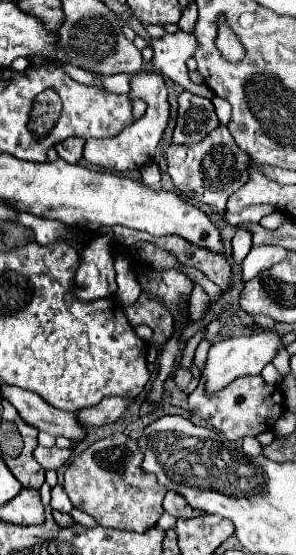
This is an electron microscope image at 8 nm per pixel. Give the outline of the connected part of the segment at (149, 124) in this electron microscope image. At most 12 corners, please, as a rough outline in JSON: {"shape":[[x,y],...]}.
{"shape":[[132,77],[132,97],[148,101],[130,135],[88,139],[84,159],[130,171],[154,157],[168,125],[166,83]]}

